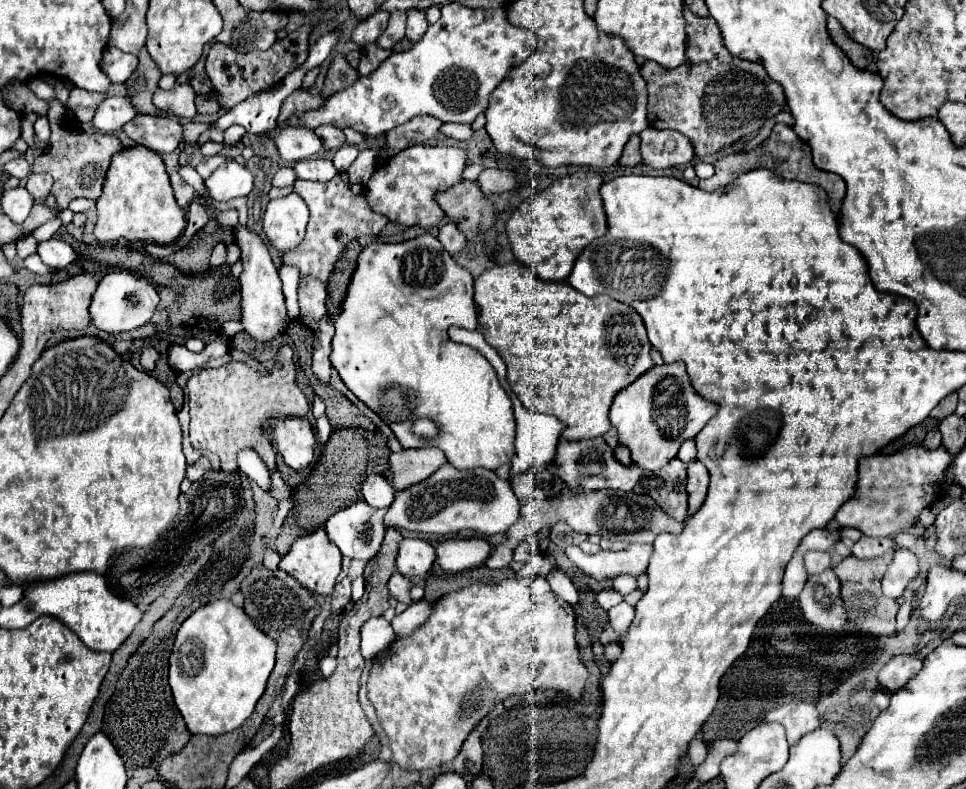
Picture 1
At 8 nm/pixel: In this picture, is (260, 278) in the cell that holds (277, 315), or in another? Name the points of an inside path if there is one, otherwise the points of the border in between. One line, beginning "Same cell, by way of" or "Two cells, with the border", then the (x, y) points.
Same cell, by way of (271, 298)

